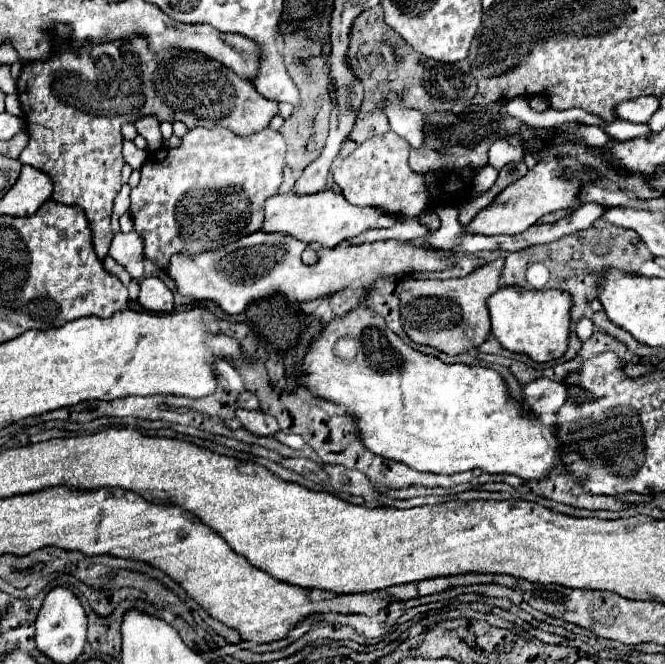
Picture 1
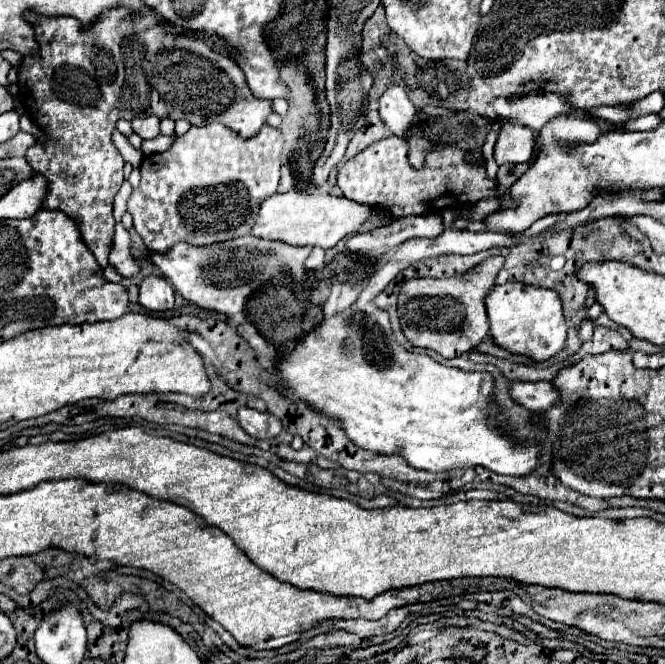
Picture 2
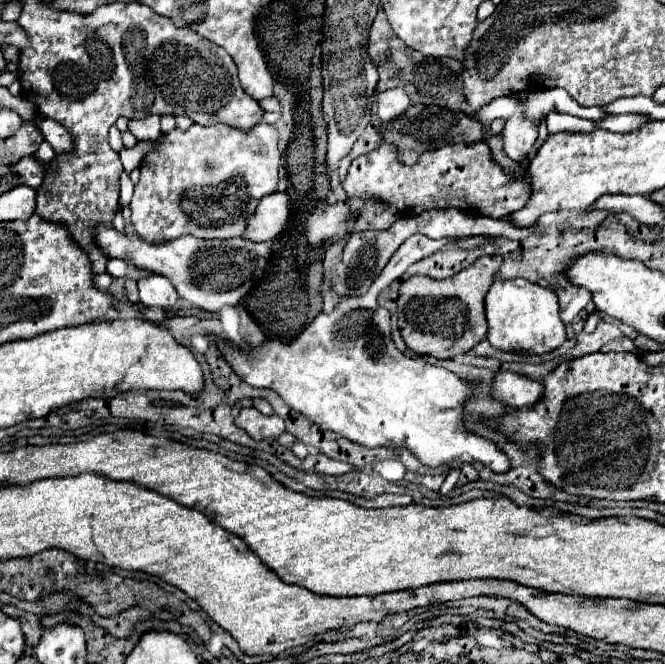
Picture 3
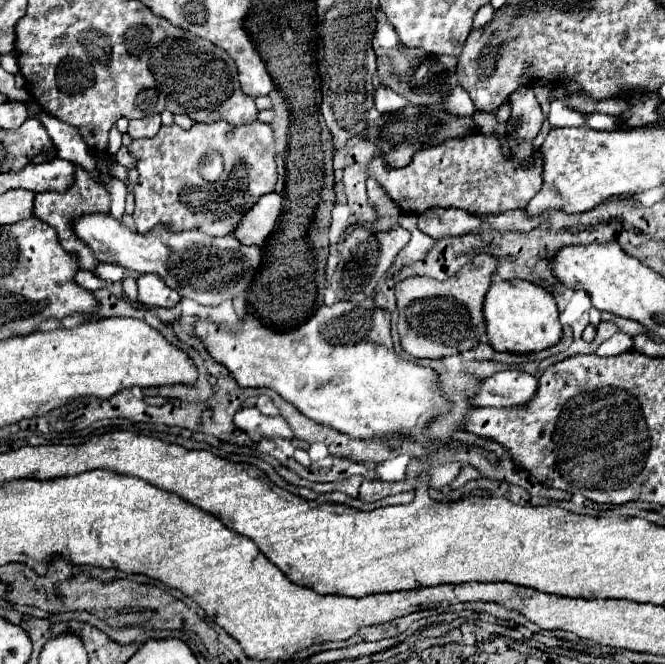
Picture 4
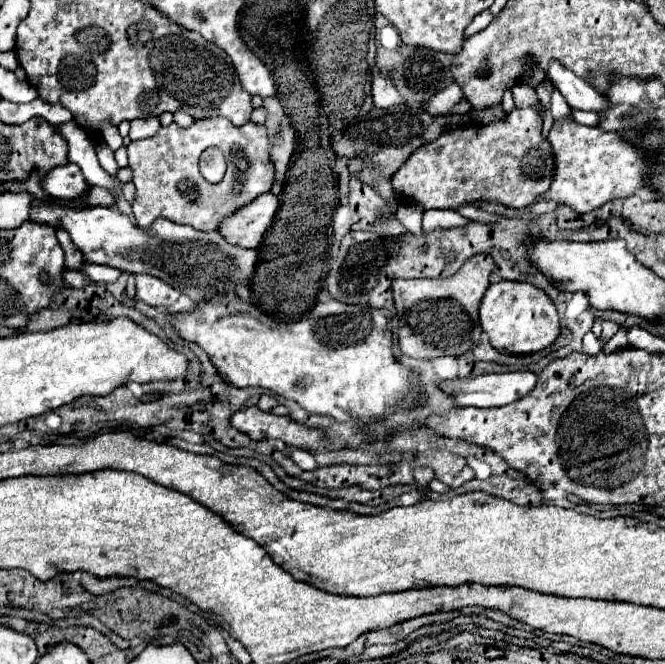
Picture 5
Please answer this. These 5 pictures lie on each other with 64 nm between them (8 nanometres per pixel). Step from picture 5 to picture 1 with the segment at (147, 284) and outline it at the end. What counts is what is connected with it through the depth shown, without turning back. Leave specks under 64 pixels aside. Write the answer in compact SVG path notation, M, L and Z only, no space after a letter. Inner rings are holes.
M156 276L144 278L140 282L140 298L138 298L138 302L150 312L172 312L172 308L174 308L172 292Z

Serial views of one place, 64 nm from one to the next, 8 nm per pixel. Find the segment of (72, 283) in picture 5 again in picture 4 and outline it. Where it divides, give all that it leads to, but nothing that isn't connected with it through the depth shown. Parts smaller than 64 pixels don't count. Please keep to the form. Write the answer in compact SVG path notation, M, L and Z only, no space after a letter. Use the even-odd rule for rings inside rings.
M88 270L76 272L74 280L76 280L76 282L80 282L80 286L84 286L86 290L98 290L98 288L104 284L98 276L94 276L94 274L92 274L92 272L88 272Z

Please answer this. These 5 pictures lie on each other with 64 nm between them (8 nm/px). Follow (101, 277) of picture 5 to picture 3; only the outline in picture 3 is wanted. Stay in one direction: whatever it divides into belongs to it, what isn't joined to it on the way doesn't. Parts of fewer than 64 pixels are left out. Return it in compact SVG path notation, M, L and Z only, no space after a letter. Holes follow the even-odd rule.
M108 260L106 264L106 272L112 276L112 278L122 278L126 276L126 268L128 264L124 260Z

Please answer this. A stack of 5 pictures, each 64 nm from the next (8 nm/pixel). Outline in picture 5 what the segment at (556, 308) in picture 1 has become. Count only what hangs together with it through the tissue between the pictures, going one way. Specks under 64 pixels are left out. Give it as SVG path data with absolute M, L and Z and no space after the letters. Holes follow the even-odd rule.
M500 280L490 284L480 304L482 328L490 338L490 344L508 354L532 354L550 346L560 334L560 318L552 300L536 286L528 282Z

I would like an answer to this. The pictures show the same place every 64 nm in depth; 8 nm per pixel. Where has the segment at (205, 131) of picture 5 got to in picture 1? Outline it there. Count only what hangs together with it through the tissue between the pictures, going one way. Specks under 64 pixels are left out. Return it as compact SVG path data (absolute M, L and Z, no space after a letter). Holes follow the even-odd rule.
M214 126L214 128L192 128L188 130L188 134L182 138L180 146L178 148L170 148L170 150L154 150L148 154L144 166L142 166L142 180L136 188L132 188L132 194L130 194L130 214L132 214L132 220L134 220L134 230L142 236L144 240L144 250L146 250L146 256L160 268L164 268L164 264L168 264L170 256L172 254L178 254L178 252L184 252L184 254L196 254L196 252L204 252L208 248L220 248L224 244L230 244L230 242L236 242L238 238L246 236L246 234L252 234L252 232L258 232L260 230L260 224L264 220L264 202L278 194L278 186L282 184L282 168L284 168L284 154L286 154L286 144L284 144L284 138L278 130L270 130L270 128L264 128L262 132L256 132L248 138L242 138L242 136L236 136L232 134L228 128L222 128L222 126Z

